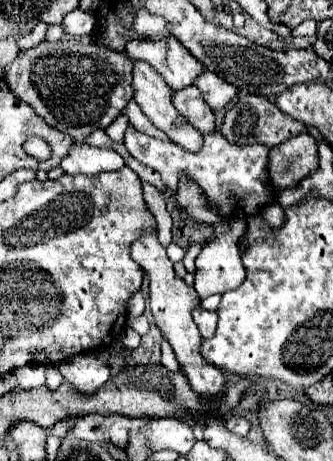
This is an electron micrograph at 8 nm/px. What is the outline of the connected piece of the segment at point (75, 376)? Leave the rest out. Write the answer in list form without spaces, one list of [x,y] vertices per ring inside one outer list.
[[[80,354],[62,362],[58,372],[64,376],[64,382],[68,382],[74,390],[80,390],[80,394],[94,394],[94,390],[100,390],[100,386],[104,386],[110,378],[108,366],[92,354]]]

